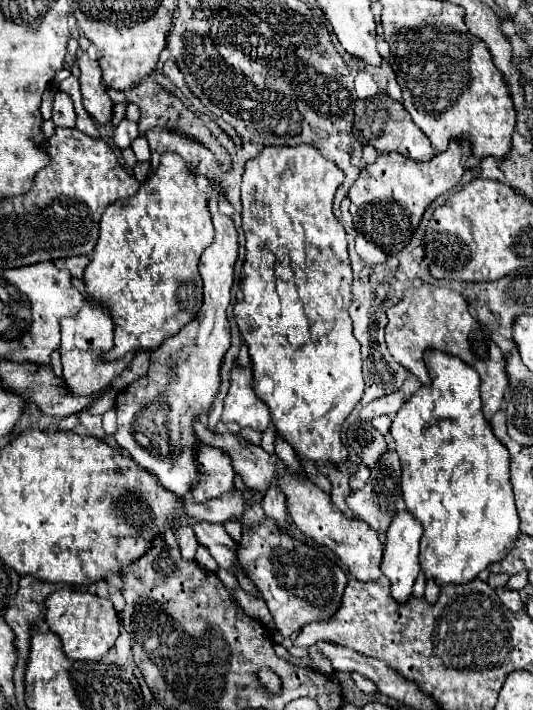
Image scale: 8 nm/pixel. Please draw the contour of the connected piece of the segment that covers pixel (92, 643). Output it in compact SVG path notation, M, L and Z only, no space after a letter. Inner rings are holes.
M62 588L46 598L46 622L54 634L60 636L64 654L70 660L98 660L102 658L116 642L120 634L120 624L116 610L110 600L100 598L90 592Z

